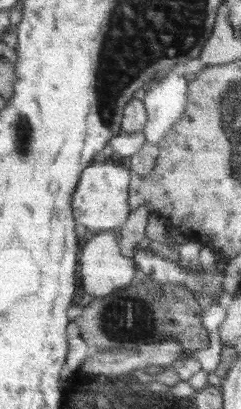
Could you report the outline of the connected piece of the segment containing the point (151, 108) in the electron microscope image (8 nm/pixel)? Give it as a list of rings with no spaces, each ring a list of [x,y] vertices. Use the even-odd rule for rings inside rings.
[[[170,72],[161,80],[154,79],[150,83],[149,92],[146,92],[143,103],[146,108],[147,122],[142,133],[147,141],[158,144],[165,133],[172,130],[172,126],[181,118],[186,109],[188,83],[184,75]]]

